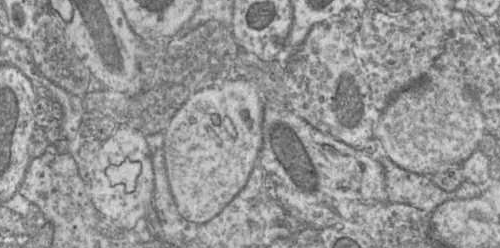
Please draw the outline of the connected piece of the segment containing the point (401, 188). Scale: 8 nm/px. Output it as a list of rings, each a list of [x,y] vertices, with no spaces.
[[[387,156],[376,159],[382,165],[385,175],[385,186],[389,202],[397,202],[412,205],[430,215],[437,206],[450,199],[471,199],[482,193],[483,186],[464,180],[455,190],[445,191],[434,184],[429,176],[407,171]]]

